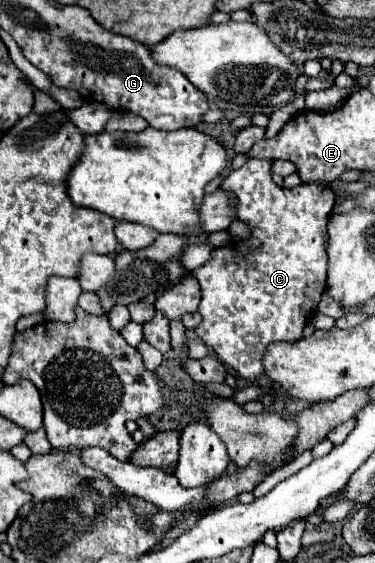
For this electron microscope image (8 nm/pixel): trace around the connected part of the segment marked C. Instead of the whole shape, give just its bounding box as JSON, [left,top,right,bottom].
[194,159,336,381]

